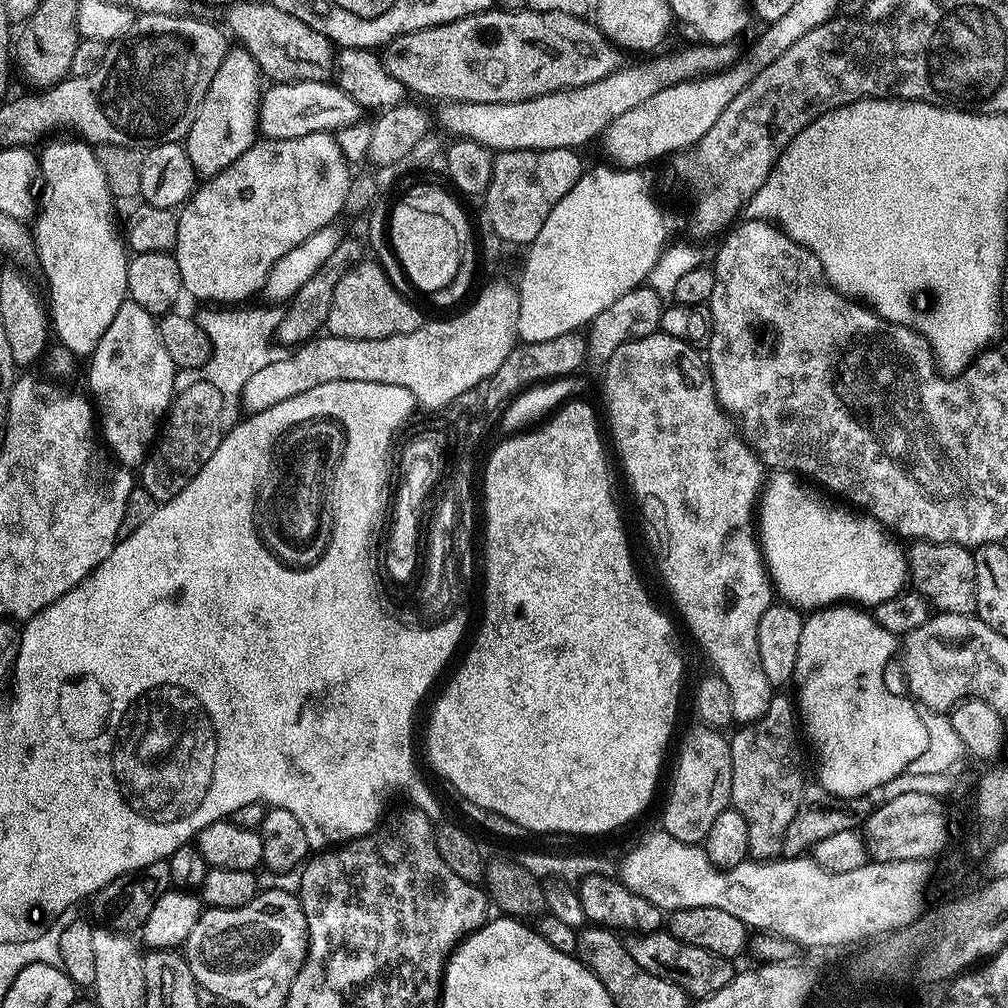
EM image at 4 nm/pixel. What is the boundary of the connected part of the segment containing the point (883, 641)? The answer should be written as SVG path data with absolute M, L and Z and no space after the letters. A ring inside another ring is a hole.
M841 602L835 606L829 606L813 611L804 616L804 625L802 626L802 639L798 642L798 662L796 663L796 675L794 685L796 684L796 696L798 701L798 720L808 731L808 736L812 739L812 744L816 747L816 760L820 763L820 776L818 782L830 794L835 796L868 796L869 792L875 787L882 787L884 783L890 782L896 775L909 771L913 767L916 759L920 758L922 752L926 750L928 744L927 728L922 724L922 719L918 716L916 704L913 703L907 695L895 696L890 689L884 685L884 671L888 668L888 663L892 660L892 655L898 652L898 638L890 634L890 630L882 630L878 626L875 615L871 611L865 610L860 606L849 606Z

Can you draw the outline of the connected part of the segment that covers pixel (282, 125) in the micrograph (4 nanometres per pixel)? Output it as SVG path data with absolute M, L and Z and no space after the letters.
M297 80L295 82L276 82L263 89L260 98L258 128L269 140L289 140L302 138L315 132L335 133L336 129L361 119L359 104L340 89L339 83L323 80Z

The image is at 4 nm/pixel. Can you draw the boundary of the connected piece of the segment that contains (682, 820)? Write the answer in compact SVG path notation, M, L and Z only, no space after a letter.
M697 726L684 740L680 748L680 765L672 772L672 789L664 804L663 831L669 832L678 842L699 845L710 834L714 818L730 807L732 799L732 746L723 731L707 726Z

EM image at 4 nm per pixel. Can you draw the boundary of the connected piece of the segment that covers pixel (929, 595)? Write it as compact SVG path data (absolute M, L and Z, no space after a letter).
M926 540L913 541L911 546L912 548L907 549L906 559L909 579L915 591L928 600L937 611L964 615L975 613L977 579L973 551L962 547L961 544L936 544Z

